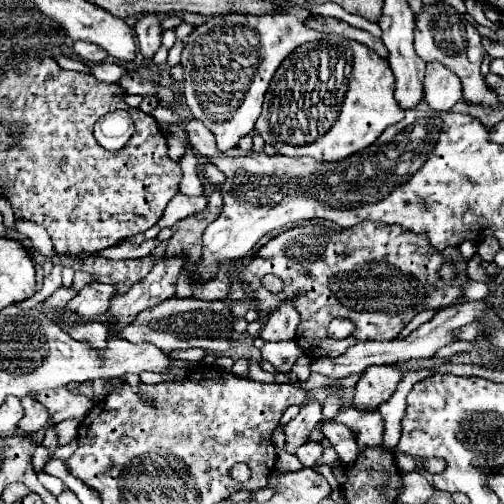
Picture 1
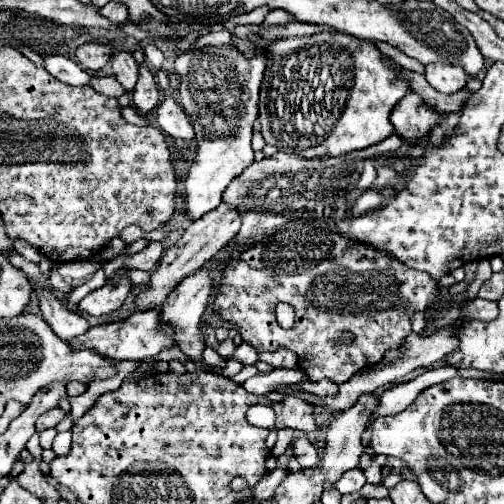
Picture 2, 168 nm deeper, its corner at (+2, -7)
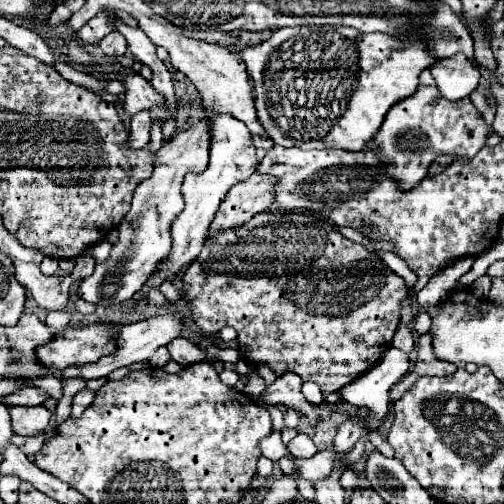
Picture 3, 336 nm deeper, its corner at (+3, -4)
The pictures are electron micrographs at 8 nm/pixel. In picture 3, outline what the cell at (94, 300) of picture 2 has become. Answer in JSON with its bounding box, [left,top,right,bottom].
[77,117,211,305]

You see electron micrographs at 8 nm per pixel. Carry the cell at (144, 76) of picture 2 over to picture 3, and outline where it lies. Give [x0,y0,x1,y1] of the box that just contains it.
[129,111,151,149]

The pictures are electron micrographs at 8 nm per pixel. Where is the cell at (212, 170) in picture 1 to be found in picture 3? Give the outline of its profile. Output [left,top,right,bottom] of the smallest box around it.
[133,111,259,305]

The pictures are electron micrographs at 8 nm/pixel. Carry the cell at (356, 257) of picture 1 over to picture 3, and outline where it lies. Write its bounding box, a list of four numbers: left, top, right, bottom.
[183,211,409,395]

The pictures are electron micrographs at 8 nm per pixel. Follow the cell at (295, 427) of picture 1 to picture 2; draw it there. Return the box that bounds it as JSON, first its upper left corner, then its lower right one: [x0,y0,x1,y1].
[254,468,288,502]

